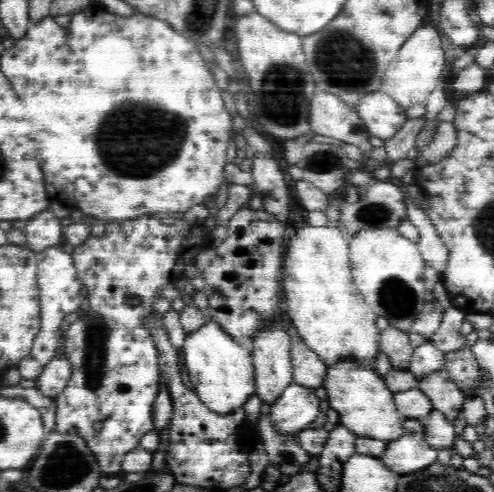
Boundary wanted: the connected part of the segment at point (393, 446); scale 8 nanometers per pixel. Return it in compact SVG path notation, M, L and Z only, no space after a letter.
M405 418L403 433L396 440L387 442L380 460L397 474L421 471L437 460L437 450L426 442L420 419Z

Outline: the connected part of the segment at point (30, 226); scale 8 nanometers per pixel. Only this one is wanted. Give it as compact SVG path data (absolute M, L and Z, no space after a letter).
M40 212L28 224L24 226L27 239L24 246L32 249L36 253L60 244L62 240L63 226L60 218L54 216L52 212Z

